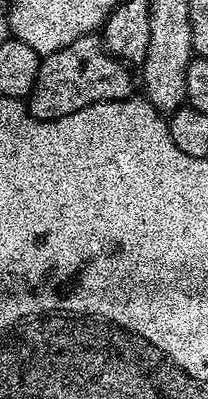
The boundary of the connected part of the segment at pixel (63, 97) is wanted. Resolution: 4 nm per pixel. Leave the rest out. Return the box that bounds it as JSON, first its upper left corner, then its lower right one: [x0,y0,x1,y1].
[26,35,128,121]

